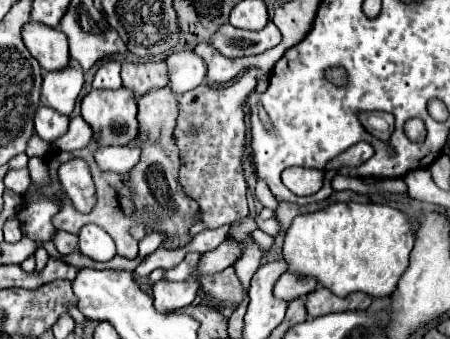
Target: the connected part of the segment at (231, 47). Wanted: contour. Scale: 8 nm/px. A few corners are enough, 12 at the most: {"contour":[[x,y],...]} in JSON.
{"contour":[[226,23],[210,43],[226,57],[276,45],[276,25],[246,31]]}

